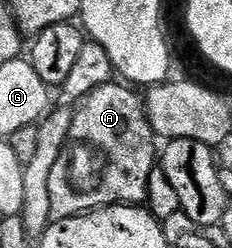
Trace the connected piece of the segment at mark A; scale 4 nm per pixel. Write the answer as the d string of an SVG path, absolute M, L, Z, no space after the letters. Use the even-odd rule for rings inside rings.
M111 80L91 90L77 103L69 137L106 157L106 175L102 178L102 186L85 190L71 185L65 173L55 173L48 184L51 219L75 218L77 214L104 206L137 206L146 202L148 180L156 169L156 137L146 118L143 99L139 95L137 98L129 85L121 85Z

